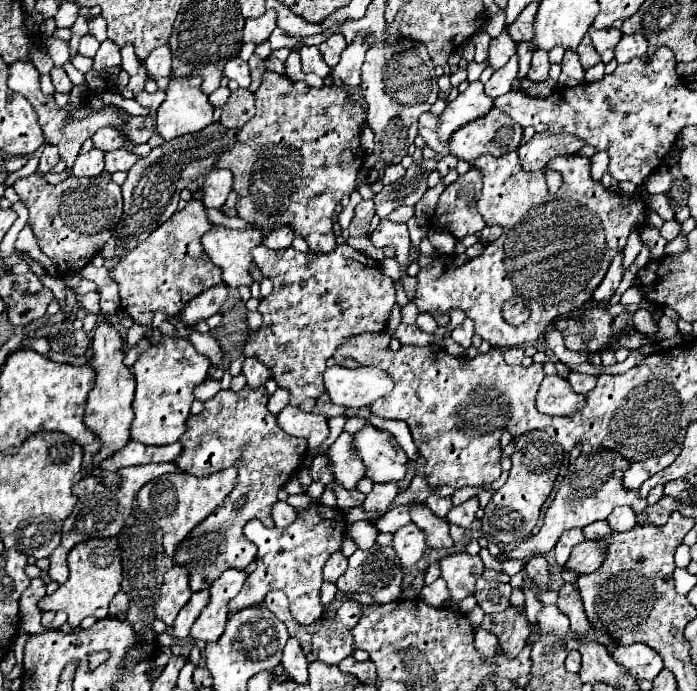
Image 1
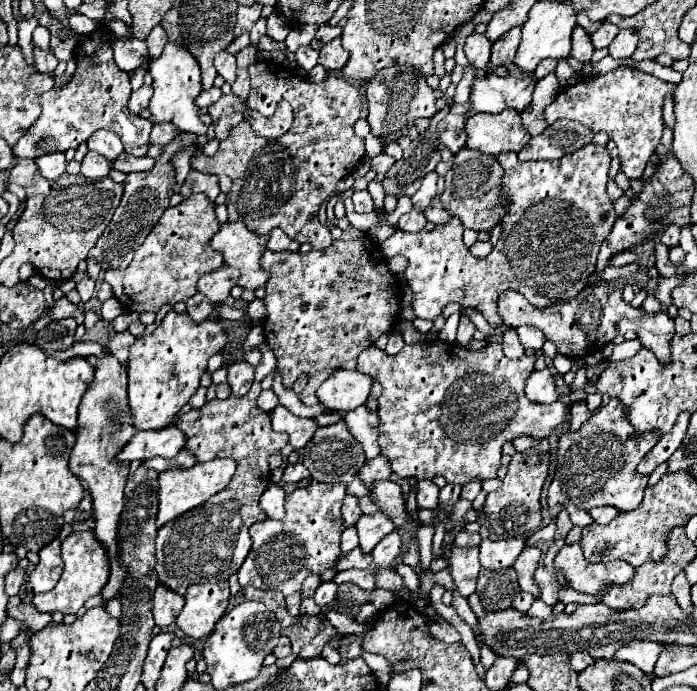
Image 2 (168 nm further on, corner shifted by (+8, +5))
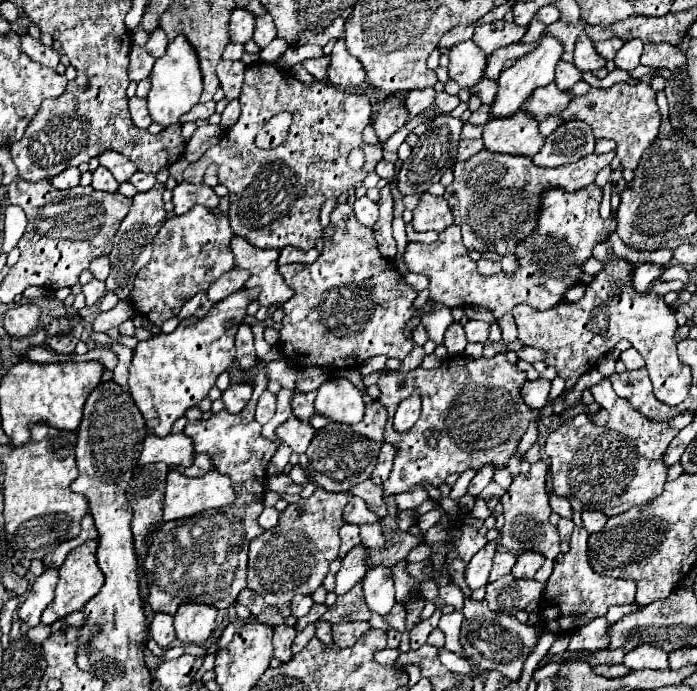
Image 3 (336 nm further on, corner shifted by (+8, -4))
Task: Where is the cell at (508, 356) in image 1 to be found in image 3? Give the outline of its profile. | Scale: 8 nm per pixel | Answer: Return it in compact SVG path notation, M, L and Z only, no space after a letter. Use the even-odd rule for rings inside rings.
M512 314L504 316L498 324L500 324L500 328L502 328L502 342L504 342L504 344L514 342L514 340L516 340L516 324L514 324L514 320L512 320Z

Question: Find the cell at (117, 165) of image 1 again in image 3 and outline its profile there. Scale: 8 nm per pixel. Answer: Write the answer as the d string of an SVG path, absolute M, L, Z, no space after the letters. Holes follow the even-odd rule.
M134 172L134 174L130 176L130 184L134 184L138 192L146 192L146 190L152 190L152 188L154 188L156 178L154 178L154 174L146 174L146 172Z

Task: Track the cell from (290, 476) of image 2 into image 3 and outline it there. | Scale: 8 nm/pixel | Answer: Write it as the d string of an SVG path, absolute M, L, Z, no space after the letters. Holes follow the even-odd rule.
M280 474L280 476L270 476L268 478L268 490L280 492L280 494L300 494L302 488L304 486L292 482L288 474Z

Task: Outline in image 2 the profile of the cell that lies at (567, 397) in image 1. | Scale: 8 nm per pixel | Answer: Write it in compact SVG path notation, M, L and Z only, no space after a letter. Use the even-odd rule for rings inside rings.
M542 369L542 371L534 371L528 379L526 379L526 397L534 403L554 403L558 399L556 395L556 385L554 385L554 377L550 373L550 369Z

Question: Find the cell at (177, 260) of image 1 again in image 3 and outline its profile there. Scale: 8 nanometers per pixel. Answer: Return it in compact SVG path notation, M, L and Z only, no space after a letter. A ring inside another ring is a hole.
M198 204L184 216L168 218L154 236L152 260L138 272L134 280L130 306L160 328L168 318L180 312L186 300L206 290L216 278L234 268L234 256L228 250L232 236L234 232L230 228L230 222L218 208L210 210Z

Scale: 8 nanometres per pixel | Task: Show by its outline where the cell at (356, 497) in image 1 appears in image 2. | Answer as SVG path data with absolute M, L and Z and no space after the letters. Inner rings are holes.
M346 495L344 505L342 505L342 523L344 527L354 527L356 521L360 519L362 511L358 507L358 499L354 495Z

